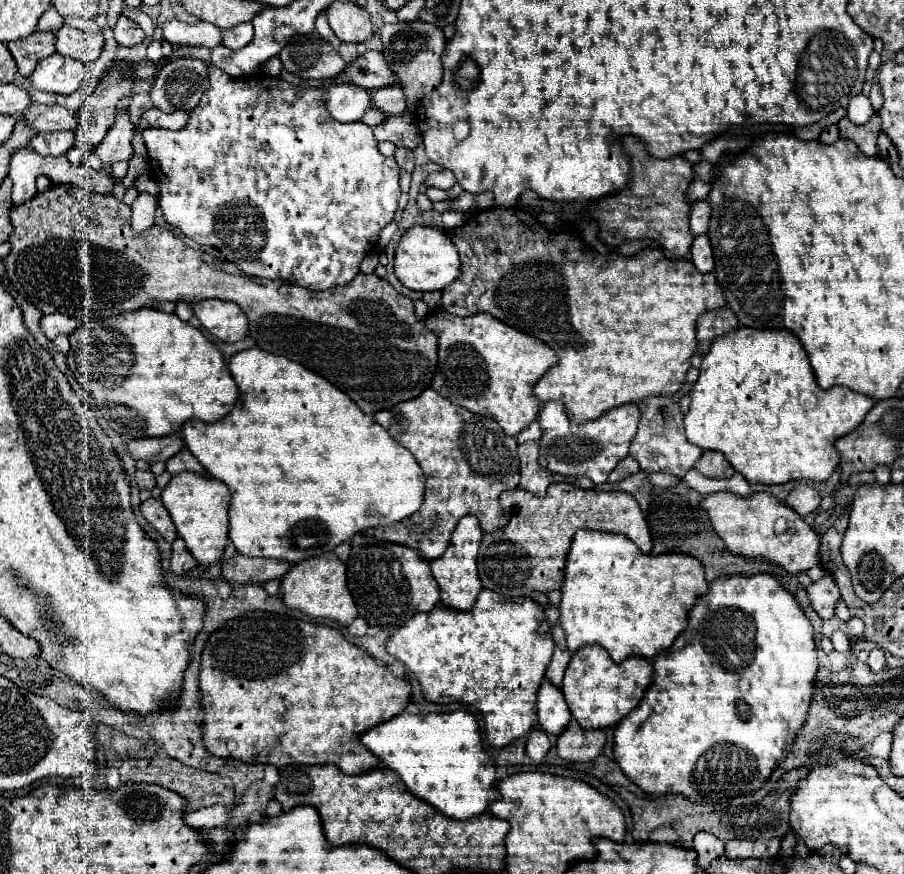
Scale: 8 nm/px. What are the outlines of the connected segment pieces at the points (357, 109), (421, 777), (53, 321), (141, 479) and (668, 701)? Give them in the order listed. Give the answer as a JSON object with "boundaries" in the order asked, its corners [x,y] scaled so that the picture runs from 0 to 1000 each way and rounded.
{"boundaries":[[[[367,96],[361,103],[361,126],[374,140],[396,140],[409,121],[409,108],[387,96]]],[[[445,815],[398,842],[398,847],[425,876],[447,892],[458,911],[471,915],[496,936],[515,938],[529,934],[538,929],[546,915],[553,915],[553,906],[549,904],[549,874],[535,860],[529,826],[520,815]]],[[[53,359],[46,364],[44,371],[53,389],[60,389],[64,382],[77,382],[86,373],[86,366],[77,362],[69,362],[69,359]]],[[[150,538],[150,549],[153,549],[153,556],[162,558],[162,561],[168,561],[173,556],[173,545],[166,538],[162,538],[162,540]]],[[[836,657],[836,659],[805,659],[805,661],[794,661],[785,668],[785,677],[777,682],[770,693],[763,700],[761,719],[750,732],[721,755],[723,762],[723,780],[717,787],[712,796],[712,805],[721,810],[721,817],[717,822],[704,822],[704,812],[692,819],[679,840],[679,867],[688,883],[715,908],[719,911],[735,911],[735,908],[752,908],[765,918],[794,918],[799,920],[801,913],[814,913],[819,908],[834,906],[843,902],[843,897],[852,890],[852,886],[858,881],[861,872],[869,867],[869,860],[874,858],[874,851],[883,842],[885,833],[892,826],[894,810],[898,803],[900,794],[900,780],[903,780],[903,769],[905,769],[905,748],[903,748],[903,737],[900,737],[900,719],[896,709],[889,705],[887,696],[878,686],[876,680],[872,680],[865,668],[852,659],[852,657]]]]}

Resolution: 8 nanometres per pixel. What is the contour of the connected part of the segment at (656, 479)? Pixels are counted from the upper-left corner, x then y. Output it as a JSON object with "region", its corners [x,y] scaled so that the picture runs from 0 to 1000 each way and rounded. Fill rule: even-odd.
{"region":[[[719,542],[717,549],[719,549],[721,556],[730,556],[730,558],[737,558],[737,556],[743,556],[743,554],[750,551],[748,547],[743,547],[739,542]]]}

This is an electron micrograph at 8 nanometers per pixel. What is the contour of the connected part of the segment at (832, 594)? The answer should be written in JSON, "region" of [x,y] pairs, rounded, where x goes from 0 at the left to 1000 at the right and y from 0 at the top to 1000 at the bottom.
{"region":[[[912,659],[905,666],[898,666],[892,677],[894,677],[898,696],[905,700],[905,705],[909,709],[918,709],[923,705],[925,691],[931,684],[929,677],[927,677],[927,670],[923,668],[923,661],[920,659]]]}

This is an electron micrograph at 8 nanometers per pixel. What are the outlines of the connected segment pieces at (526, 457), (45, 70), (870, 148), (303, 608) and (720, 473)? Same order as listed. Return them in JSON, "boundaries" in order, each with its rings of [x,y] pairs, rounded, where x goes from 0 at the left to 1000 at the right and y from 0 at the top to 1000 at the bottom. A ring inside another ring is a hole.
{"boundaries":[[[[580,506],[573,510],[573,524],[575,524],[575,558],[602,568],[606,556],[611,554],[611,542],[606,535],[595,531],[597,513],[595,506]]],[[[60,59],[58,64],[51,64],[42,71],[33,92],[40,103],[60,108],[80,108],[91,98],[95,82],[97,78],[88,69],[73,66]]],[[[967,130],[962,135],[962,140],[954,142],[954,144],[947,144],[938,135],[931,135],[927,140],[927,149],[929,149],[929,158],[942,160],[954,172],[956,178],[967,178],[967,181],[973,178],[969,158],[976,151],[976,137],[971,137],[971,130]]],[[[365,636],[365,638],[343,638],[343,641],[330,643],[312,661],[310,677],[312,677],[312,686],[314,686],[316,693],[327,696],[327,698],[343,703],[343,705],[374,709],[381,716],[385,716],[396,705],[394,691],[392,691],[392,686],[385,677],[385,670],[383,670],[383,650],[369,636]]],[[[781,515],[777,524],[770,531],[770,538],[783,547],[810,547],[812,535],[803,529],[803,524],[796,517]]]]}

